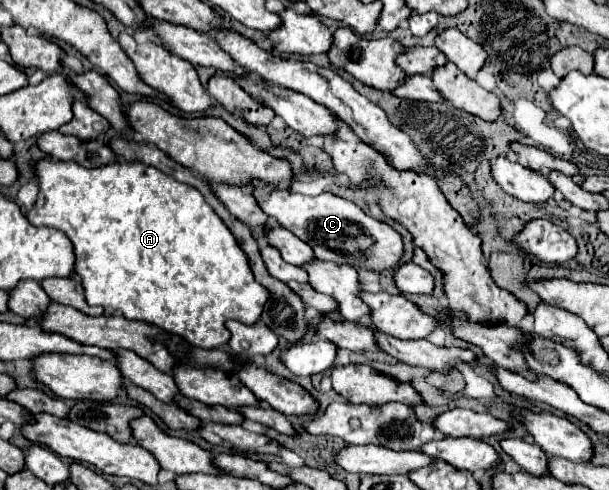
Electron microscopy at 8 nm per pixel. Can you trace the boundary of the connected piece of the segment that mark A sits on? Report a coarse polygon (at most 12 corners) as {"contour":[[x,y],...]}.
{"contour":[[37,164],[89,306],[221,348],[271,298],[201,192]]}

